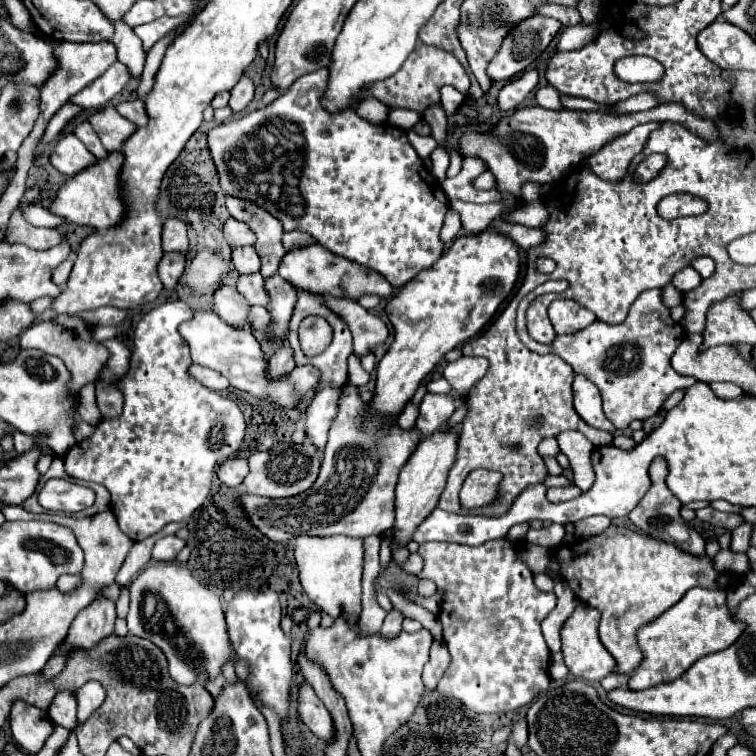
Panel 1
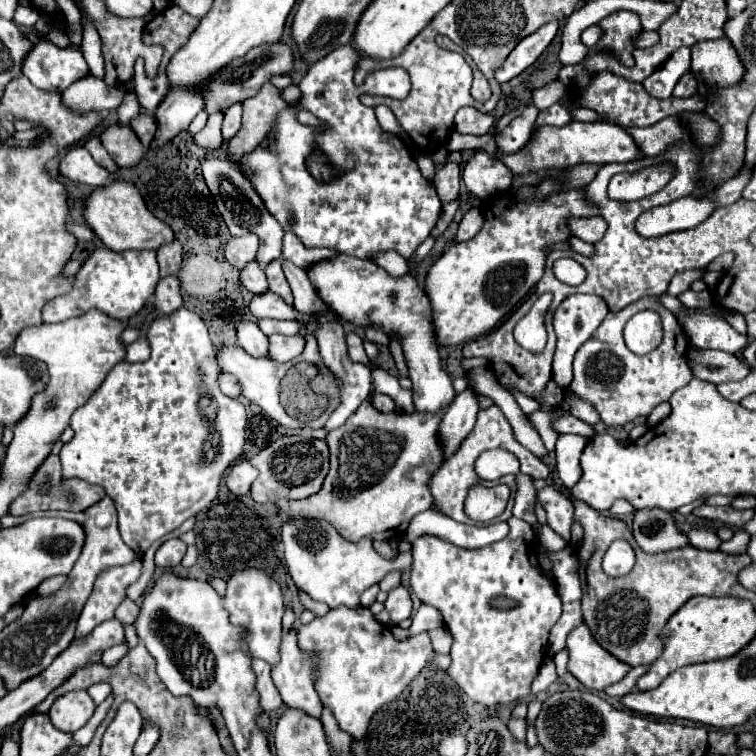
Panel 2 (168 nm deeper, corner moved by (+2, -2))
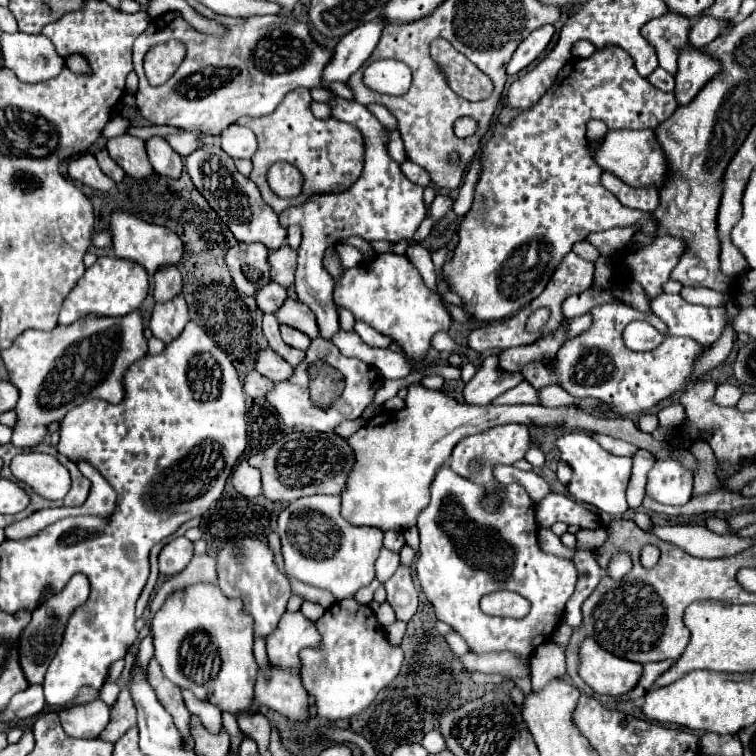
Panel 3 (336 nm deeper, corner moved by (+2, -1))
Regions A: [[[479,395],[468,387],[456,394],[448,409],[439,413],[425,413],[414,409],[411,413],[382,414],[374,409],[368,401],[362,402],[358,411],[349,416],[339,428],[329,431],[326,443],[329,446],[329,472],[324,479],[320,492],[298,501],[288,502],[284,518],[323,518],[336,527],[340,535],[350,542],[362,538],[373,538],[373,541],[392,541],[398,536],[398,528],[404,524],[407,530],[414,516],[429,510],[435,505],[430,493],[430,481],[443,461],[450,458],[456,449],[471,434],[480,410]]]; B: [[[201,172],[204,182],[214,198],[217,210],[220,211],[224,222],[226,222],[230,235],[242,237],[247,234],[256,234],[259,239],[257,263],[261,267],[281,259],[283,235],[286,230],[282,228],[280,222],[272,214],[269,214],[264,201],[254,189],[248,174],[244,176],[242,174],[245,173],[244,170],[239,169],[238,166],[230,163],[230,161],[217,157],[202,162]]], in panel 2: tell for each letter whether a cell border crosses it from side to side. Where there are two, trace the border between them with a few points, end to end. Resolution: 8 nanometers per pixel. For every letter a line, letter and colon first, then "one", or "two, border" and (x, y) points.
A: two, border (442, 412), (438, 432), (439, 440), (442, 443), (444, 459)
B: one

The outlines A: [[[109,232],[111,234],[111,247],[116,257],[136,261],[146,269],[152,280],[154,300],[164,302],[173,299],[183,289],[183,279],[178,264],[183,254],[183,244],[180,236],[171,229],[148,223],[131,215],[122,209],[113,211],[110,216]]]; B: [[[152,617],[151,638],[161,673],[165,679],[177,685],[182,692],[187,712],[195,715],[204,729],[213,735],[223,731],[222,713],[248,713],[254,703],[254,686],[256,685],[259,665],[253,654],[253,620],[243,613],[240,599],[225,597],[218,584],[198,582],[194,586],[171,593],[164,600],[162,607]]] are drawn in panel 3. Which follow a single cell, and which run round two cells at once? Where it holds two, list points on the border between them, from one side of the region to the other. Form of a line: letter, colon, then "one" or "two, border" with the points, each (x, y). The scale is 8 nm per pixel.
A: two, border (177, 265), (162, 264), (150, 277)
B: two, border (181, 690), (186, 689), (190, 691), (199, 700), (210, 702), (220, 711)

